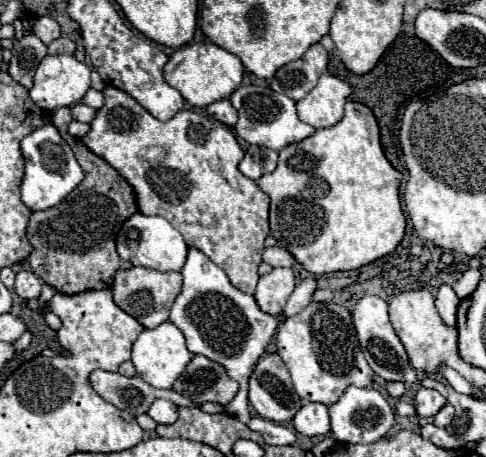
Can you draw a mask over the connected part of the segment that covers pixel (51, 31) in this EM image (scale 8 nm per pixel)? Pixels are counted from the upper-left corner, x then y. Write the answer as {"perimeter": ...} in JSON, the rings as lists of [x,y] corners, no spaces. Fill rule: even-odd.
{"perimeter":[[[42,16],[42,18],[36,18],[36,24],[32,26],[32,32],[44,42],[44,44],[50,44],[52,40],[56,40],[60,36],[60,26],[54,18],[50,16]]]}

